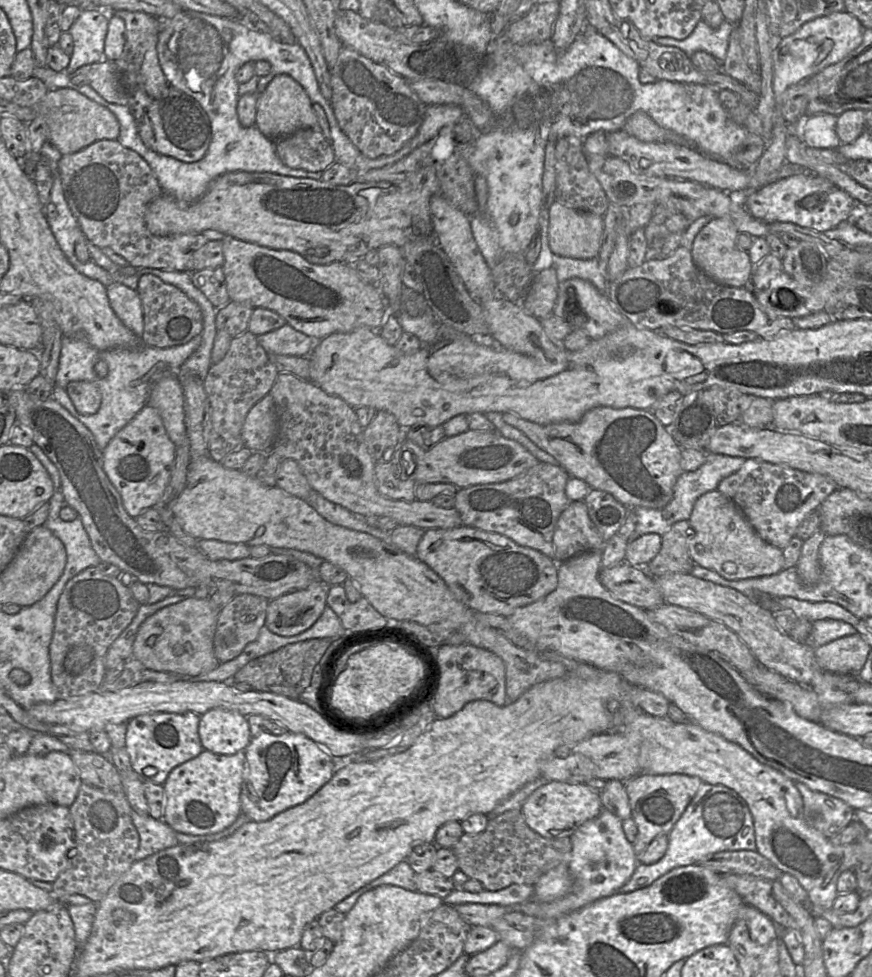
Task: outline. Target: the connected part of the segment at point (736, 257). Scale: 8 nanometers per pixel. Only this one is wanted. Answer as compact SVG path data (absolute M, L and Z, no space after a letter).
M728 217L711 219L696 235L692 245L695 265L712 280L731 287L749 286L755 266L748 251L737 243L738 230Z

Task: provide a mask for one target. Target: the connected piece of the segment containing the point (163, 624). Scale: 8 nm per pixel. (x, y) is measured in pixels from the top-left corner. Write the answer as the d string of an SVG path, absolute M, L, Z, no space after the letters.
M190 597L158 610L138 629L133 658L160 672L198 676L215 669L220 663L214 655L213 636L220 609L209 598Z

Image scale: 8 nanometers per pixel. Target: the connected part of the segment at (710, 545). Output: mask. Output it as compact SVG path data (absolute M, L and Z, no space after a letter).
M717 490L706 492L697 499L688 521L691 526L688 551L696 565L713 570L727 580L769 576L784 569L783 550L763 540L735 503Z

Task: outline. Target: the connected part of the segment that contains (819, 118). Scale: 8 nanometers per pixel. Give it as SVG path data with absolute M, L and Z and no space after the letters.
M828 113L806 117L803 125L803 140L810 148L838 149L841 141L836 134L838 116Z

